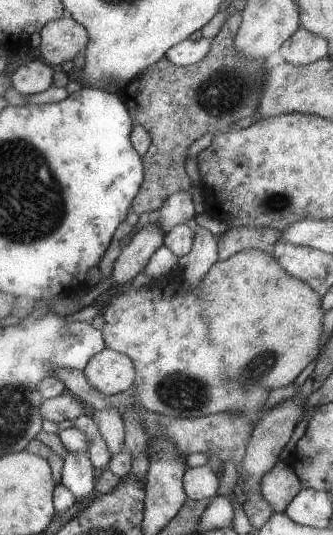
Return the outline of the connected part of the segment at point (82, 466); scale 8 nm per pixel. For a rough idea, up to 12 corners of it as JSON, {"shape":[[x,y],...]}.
{"shape":[[86,451],[62,458],[61,481],[75,498],[94,487]]}

